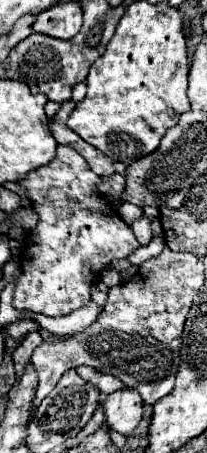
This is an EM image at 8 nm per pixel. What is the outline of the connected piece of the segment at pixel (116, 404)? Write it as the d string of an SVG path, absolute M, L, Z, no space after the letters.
M123 389L105 395L101 405L105 407L107 425L125 437L135 431L143 417L143 401L135 389Z

